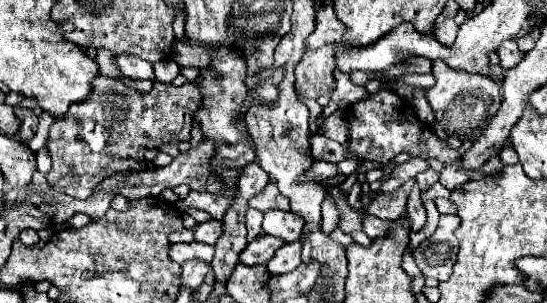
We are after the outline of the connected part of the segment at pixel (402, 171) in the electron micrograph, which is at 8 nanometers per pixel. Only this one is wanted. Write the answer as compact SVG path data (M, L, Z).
M412 157L412 159L408 159L406 163L396 165L394 171L392 171L392 175L390 175L390 179L384 181L382 191L390 193L390 191L398 189L400 185L404 185L404 183L410 181L410 179L414 179L420 171L426 171L428 167L430 167L428 161L426 161L426 159L418 159L418 157Z

